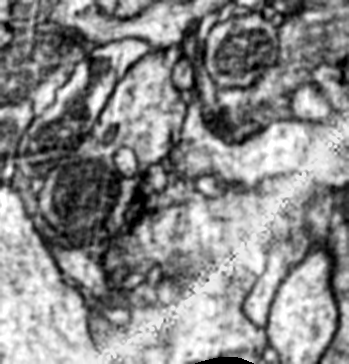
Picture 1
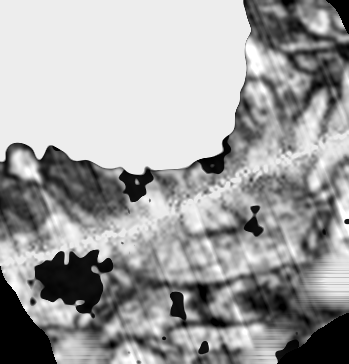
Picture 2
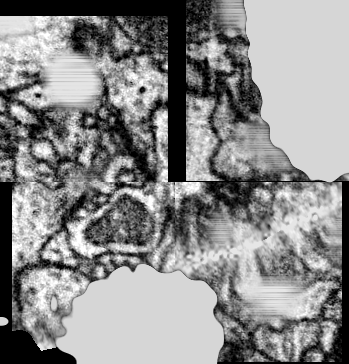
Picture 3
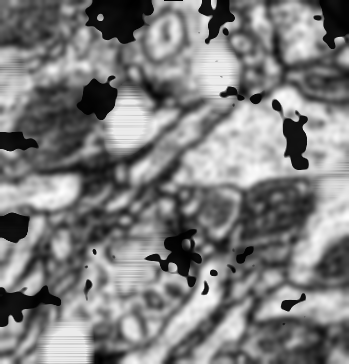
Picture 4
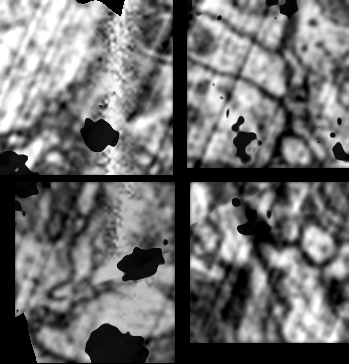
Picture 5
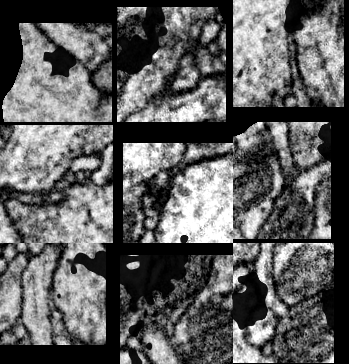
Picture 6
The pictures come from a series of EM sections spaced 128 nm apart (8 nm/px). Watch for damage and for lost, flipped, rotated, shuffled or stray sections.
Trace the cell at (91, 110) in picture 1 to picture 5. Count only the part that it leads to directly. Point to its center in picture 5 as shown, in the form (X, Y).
(203, 39)

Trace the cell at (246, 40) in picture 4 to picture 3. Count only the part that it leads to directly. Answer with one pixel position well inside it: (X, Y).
(314, 259)

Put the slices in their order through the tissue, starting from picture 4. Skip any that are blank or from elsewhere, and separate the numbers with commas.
4, 3, 2, 5, 1, 6

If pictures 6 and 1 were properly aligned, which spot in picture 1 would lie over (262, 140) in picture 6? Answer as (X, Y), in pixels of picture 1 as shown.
(85, 1)

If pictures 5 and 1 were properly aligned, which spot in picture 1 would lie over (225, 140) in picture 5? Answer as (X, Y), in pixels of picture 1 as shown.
(154, 132)

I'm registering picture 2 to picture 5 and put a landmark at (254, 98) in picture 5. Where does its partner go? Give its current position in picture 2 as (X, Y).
(147, 274)

